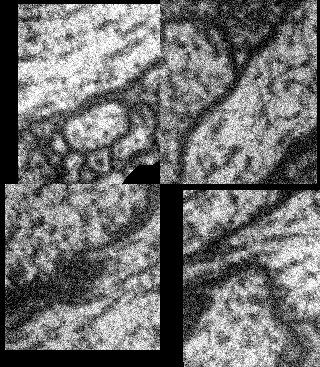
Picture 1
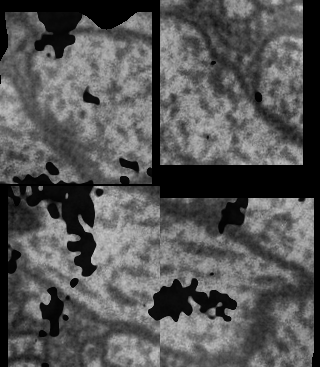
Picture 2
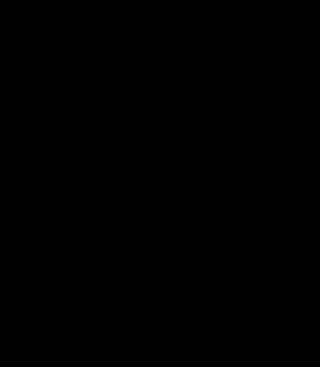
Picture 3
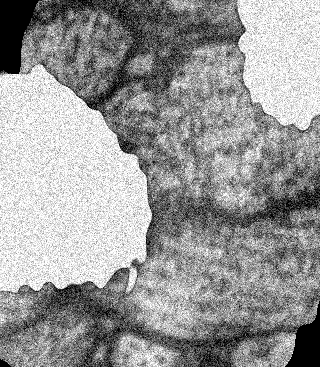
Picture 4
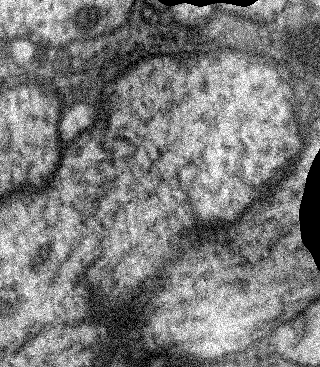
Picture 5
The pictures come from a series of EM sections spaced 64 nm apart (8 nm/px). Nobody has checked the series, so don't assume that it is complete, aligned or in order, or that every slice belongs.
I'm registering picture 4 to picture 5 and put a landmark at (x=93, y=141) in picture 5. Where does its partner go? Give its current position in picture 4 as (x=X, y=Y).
(x=147, y=92)

